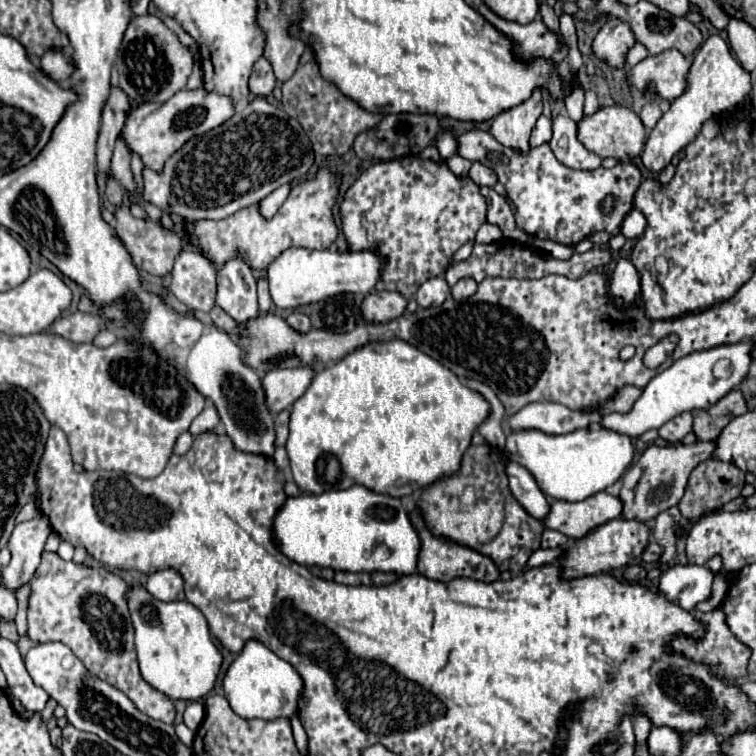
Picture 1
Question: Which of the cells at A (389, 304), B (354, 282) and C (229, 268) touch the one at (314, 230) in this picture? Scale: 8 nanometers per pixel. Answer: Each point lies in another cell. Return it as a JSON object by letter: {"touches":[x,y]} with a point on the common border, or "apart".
{"A":"apart","B":{"touches":[298,247]},"C":{"touches":[234,257]}}

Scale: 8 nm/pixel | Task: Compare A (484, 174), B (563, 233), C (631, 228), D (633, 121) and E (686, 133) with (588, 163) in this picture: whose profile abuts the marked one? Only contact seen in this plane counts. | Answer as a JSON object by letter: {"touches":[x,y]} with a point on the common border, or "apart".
{"A":"apart","B":{"touches":[566,165]},"C":"apart","D":{"touches":[584,145]},"E":"apart"}

